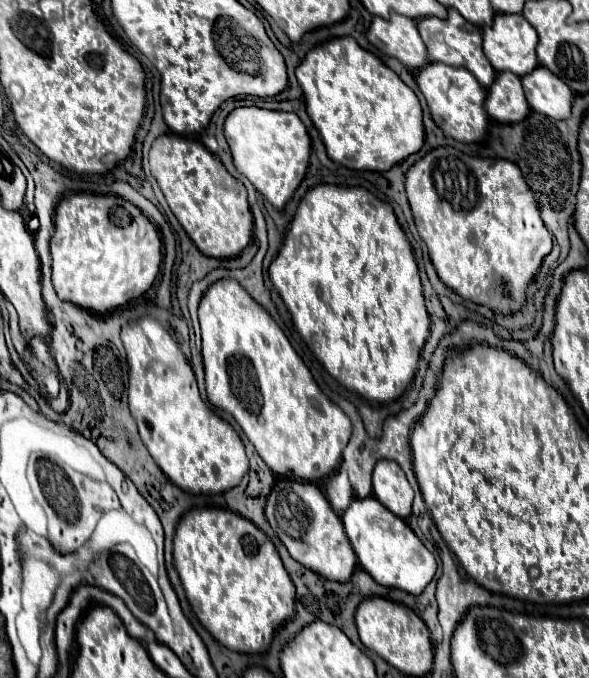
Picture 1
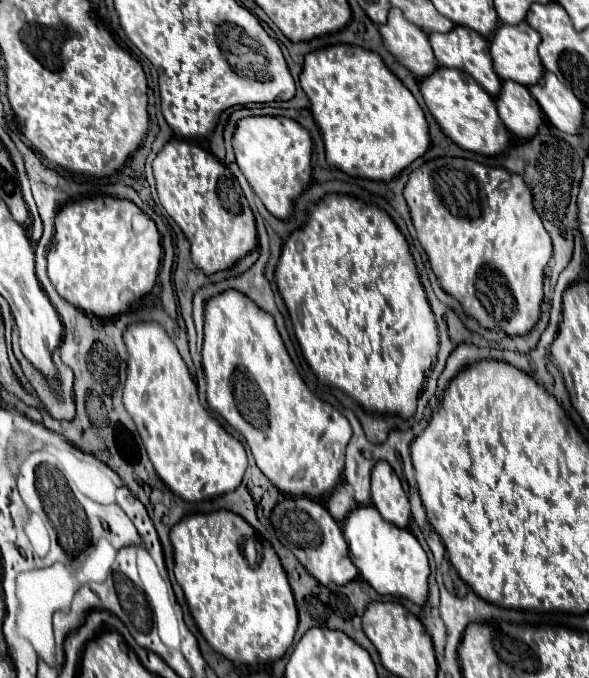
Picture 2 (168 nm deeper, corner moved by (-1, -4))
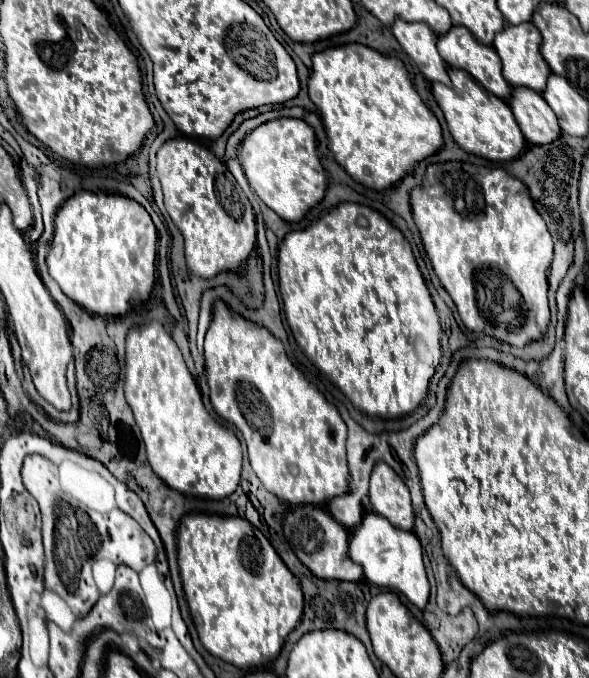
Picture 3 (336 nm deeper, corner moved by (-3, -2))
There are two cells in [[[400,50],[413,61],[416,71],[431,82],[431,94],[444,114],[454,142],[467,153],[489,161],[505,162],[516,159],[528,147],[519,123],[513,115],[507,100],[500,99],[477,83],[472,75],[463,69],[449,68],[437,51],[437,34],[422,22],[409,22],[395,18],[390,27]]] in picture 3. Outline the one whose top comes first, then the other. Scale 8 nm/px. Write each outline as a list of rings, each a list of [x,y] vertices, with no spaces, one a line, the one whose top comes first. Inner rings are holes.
[[[395,18],[390,27],[400,50],[413,61],[416,71],[429,82],[449,84],[449,65],[437,51],[437,34],[422,22],[409,22]]]
[[[449,68],[447,73],[450,83],[431,82],[431,94],[444,114],[454,142],[467,153],[492,162],[510,161],[523,154],[528,142],[522,135],[507,100],[487,91],[463,69]]]

